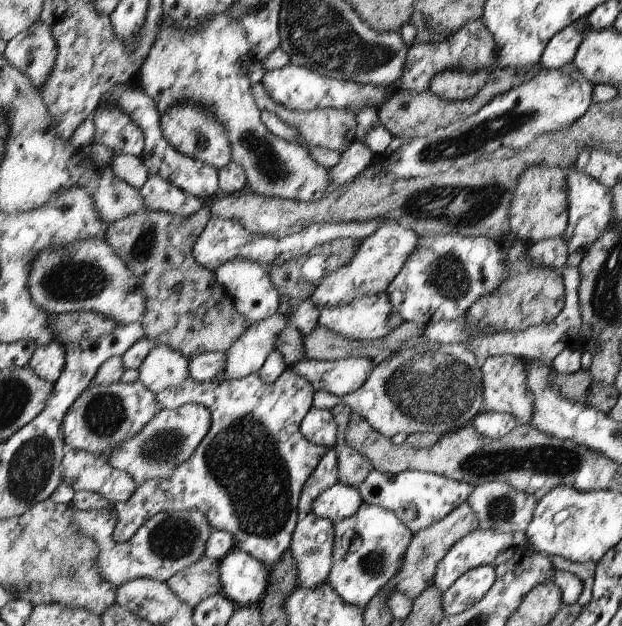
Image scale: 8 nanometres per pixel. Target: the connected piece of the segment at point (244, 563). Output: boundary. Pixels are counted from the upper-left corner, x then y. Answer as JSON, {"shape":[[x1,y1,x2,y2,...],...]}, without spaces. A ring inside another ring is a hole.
{"shape":[[235,547,220,561,221,593,238,606,258,606,266,593,270,567]]}

